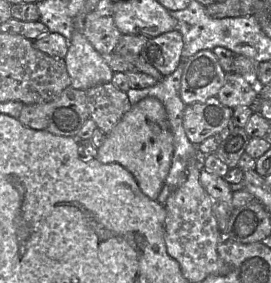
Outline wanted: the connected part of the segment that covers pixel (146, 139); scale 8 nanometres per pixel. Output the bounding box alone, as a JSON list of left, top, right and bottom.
[95,97,173,200]

